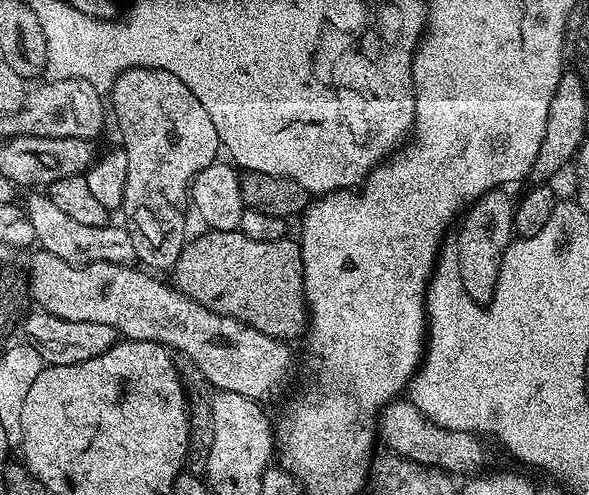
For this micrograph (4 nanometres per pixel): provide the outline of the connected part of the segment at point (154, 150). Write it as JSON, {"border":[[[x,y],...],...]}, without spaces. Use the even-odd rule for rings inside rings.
{"border":[[[136,66],[131,67],[127,70],[123,70],[122,73],[116,75],[115,81],[110,85],[109,90],[111,90],[111,98],[109,94],[109,108],[113,110],[113,116],[121,136],[121,148],[125,151],[127,158],[127,180],[125,182],[124,190],[124,200],[121,207],[122,213],[125,212],[129,222],[127,222],[134,239],[138,241],[140,245],[145,244],[149,252],[140,251],[138,253],[138,261],[144,267],[148,269],[168,271],[172,269],[177,260],[177,256],[182,252],[183,247],[187,243],[187,235],[185,232],[187,230],[187,218],[185,216],[185,208],[189,202],[189,189],[191,183],[194,181],[195,176],[204,171],[205,168],[209,167],[214,163],[221,152],[222,142],[220,137],[217,136],[217,128],[214,127],[212,120],[209,117],[209,112],[205,111],[202,107],[201,102],[197,100],[197,96],[194,96],[193,92],[189,91],[184,83],[177,76],[174,76],[171,72],[166,72],[165,69],[153,69],[151,67]]]}

